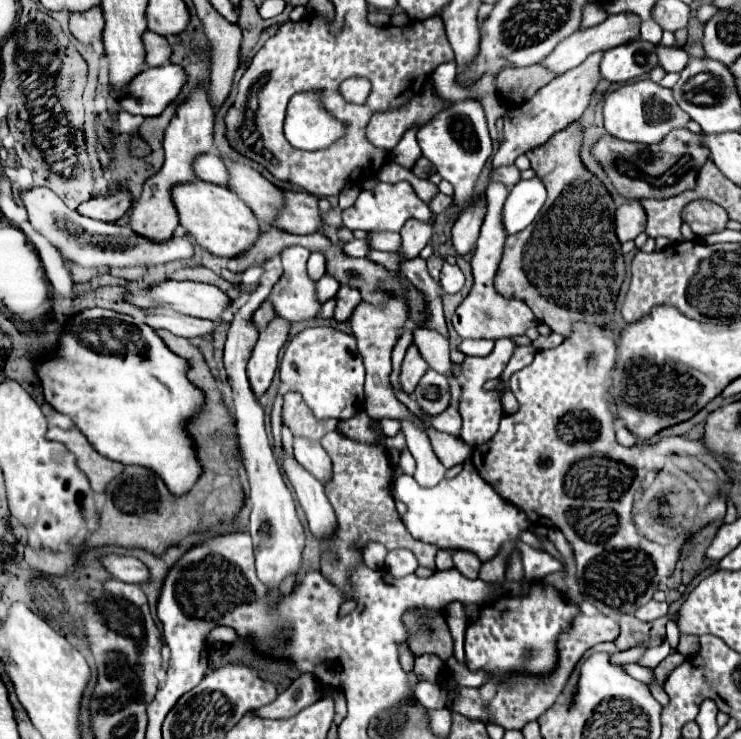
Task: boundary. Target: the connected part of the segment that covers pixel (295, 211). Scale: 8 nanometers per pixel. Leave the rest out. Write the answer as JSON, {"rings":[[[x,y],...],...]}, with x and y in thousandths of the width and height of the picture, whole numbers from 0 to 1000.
{"rings":[[[390,260],[385,263],[385,287],[371,298],[374,309],[382,309],[395,317],[422,317],[436,303],[433,284],[428,279],[430,268],[414,260]]]}

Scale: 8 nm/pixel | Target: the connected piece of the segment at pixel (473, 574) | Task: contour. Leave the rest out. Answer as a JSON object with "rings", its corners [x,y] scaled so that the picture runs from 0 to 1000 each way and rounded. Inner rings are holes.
{"rings":[[[622,744],[611,747],[611,763],[630,782],[644,782],[646,769],[649,769],[649,758],[644,758],[638,747],[622,747]]]}

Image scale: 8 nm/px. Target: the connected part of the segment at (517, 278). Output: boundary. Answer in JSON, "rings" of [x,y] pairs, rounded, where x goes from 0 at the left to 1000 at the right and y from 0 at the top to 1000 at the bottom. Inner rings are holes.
{"rings":[[[784,165],[768,168],[768,173],[749,179],[730,200],[719,200],[709,208],[717,217],[717,227],[738,254],[738,273],[719,303],[698,314],[698,319],[684,322],[679,352],[668,373],[668,392],[676,401],[709,409],[727,436],[738,438],[760,457],[771,455],[773,436],[806,438],[822,449],[822,438],[830,433],[830,406],[843,379],[843,346],[838,341],[838,327],[833,325],[827,298],[833,279],[808,241],[784,219],[781,206],[787,195],[787,179],[789,173]]]}

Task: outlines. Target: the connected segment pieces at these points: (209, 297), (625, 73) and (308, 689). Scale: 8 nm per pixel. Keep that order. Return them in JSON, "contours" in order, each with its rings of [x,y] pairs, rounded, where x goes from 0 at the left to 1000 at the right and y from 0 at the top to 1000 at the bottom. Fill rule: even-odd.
{"contours":[[[[228,379],[228,382],[217,382],[217,384],[206,387],[196,401],[190,401],[190,398],[171,398],[169,403],[174,409],[179,409],[182,414],[190,414],[190,417],[233,417],[233,419],[247,422],[252,428],[277,430],[277,433],[285,433],[285,436],[296,436],[296,438],[309,441],[309,436],[301,430],[301,425],[312,414],[312,403],[304,395],[298,395],[293,387],[285,387],[285,384]]],[[[862,51],[816,70],[811,81],[811,103],[822,111],[846,111],[873,103],[887,89],[887,60]]],[[[409,909],[404,912],[401,920],[393,923],[393,928],[385,936],[379,936],[366,953],[344,961],[344,966],[352,972],[393,972],[412,955],[428,950],[430,945],[433,945],[430,923],[420,912]]]]}

